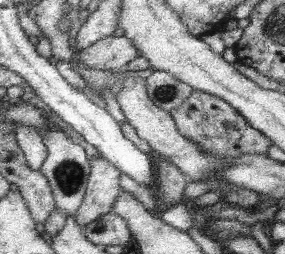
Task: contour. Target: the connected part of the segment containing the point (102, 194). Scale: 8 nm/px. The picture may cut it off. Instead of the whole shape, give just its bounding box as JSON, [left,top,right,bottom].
[74,151,123,227]

